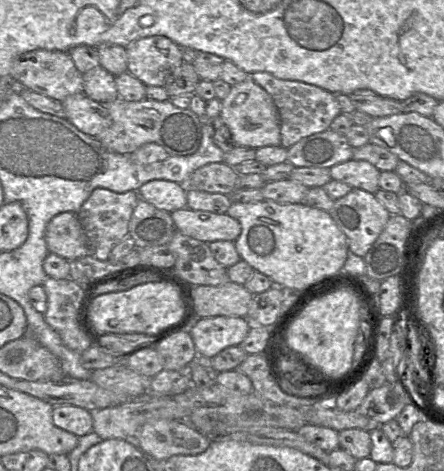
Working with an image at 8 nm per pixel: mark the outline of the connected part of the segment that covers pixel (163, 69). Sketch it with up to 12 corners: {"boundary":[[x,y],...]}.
{"boundary":[[165,36],[126,47],[128,72],[145,86],[173,83],[183,63]]}

